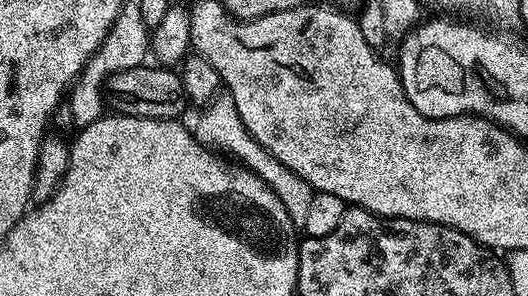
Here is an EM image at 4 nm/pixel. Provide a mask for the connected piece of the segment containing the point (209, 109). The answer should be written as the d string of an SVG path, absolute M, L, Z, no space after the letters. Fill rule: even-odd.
M222 94L213 100L202 112L204 112L196 124L193 126L193 133L197 141L205 148L210 148L218 153L225 153L229 156L234 156L234 159L243 164L246 168L263 178L265 182L287 207L287 212L291 214L291 218L296 226L304 227L307 220L308 207L311 206L311 198L314 191L309 183L304 182L293 171L289 170L283 162L279 162L274 155L263 149L259 142L255 140L247 130L241 116L239 116L238 108L235 106L233 97L228 94Z

